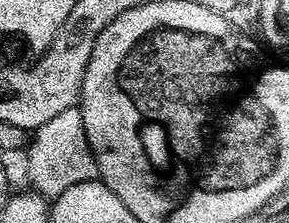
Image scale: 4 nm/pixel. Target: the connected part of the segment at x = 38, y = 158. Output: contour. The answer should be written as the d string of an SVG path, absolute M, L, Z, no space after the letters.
M77 106L66 109L52 120L36 129L25 150L27 154L27 176L36 193L53 200L78 182L92 182L99 169L92 154L91 145L85 136L84 120Z

